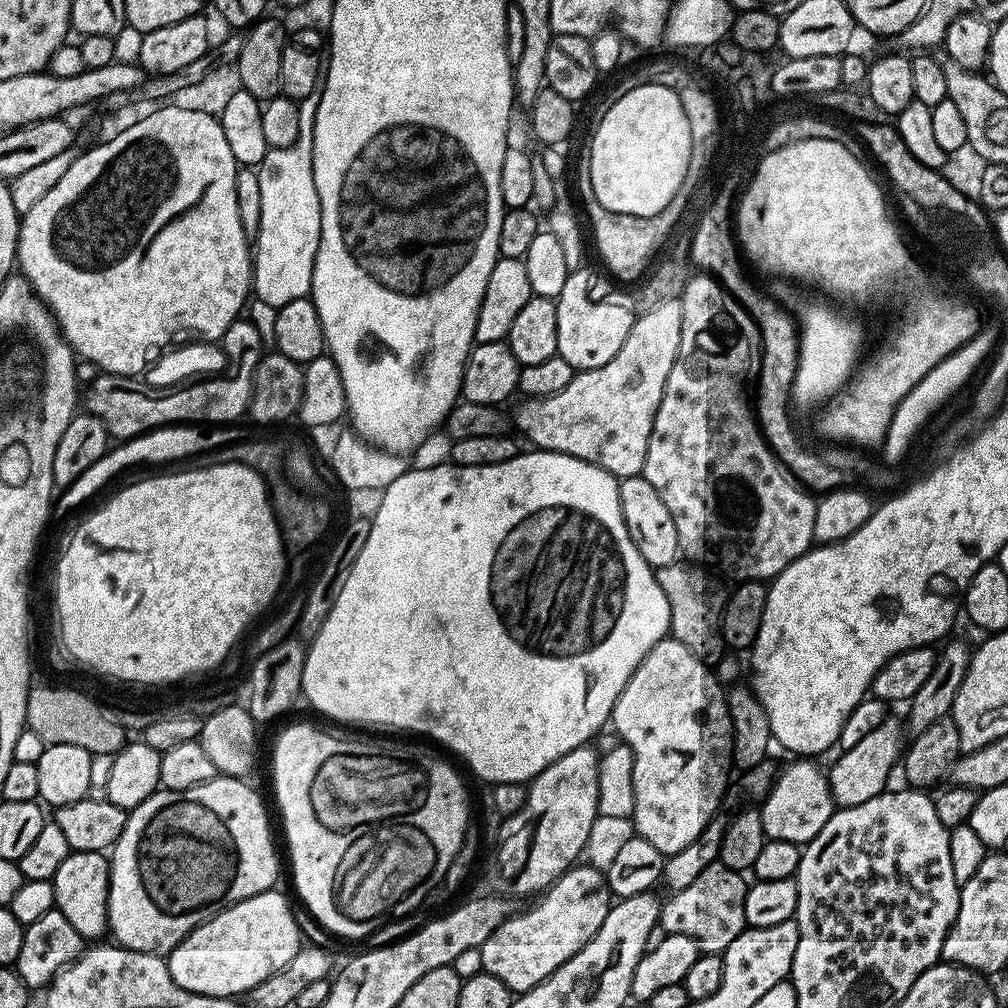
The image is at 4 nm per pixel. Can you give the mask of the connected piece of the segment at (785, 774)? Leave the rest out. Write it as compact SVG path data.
M796 758L793 761L793 764L779 769L776 781L772 783L772 788L759 805L758 811L767 839L794 842L803 846L816 837L818 830L822 830L826 822L830 822L834 801L825 769L820 769L815 759Z

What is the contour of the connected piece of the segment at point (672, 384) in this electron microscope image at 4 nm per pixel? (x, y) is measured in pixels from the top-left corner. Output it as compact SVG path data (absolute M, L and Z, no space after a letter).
M692 274L678 297L682 306L678 358L674 358L658 414L654 414L642 474L646 482L658 490L662 502L666 502L666 510L670 510L670 518L674 518L680 556L685 561L715 570L721 577L729 576L732 582L768 582L813 547L816 500L813 493L805 490L791 470L772 453L749 401L748 404L744 401L744 375L748 372L750 357L740 352L742 338L730 346L730 354L710 354L698 348L704 346L702 338L698 338L704 328L700 322L724 318L740 305L731 296L724 306L720 306L722 296L726 295L722 294L722 289L723 284L715 276Z

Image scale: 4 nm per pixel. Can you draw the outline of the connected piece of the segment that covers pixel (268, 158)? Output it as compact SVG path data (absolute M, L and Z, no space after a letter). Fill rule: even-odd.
M319 91L311 92L304 100L299 101L300 105L300 136L290 146L282 146L281 148L268 148L265 157L262 158L258 165L258 186L262 190L262 218L260 219L260 228L254 234L254 263L252 266L252 292L265 304L269 310L275 310L286 306L286 302L294 302L295 300L305 299L311 293L312 279L314 278L314 258L318 254L318 242L322 234L322 210L318 202L318 189L314 187L314 166L312 159L314 158L314 142L312 141L312 127L314 126L314 118L318 110L318 102L320 101Z

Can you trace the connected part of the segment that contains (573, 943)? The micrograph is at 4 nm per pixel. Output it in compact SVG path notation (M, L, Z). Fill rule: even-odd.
M583 864L563 872L535 901L537 904L533 908L509 916L494 930L494 934L490 934L490 938L486 938L486 942L480 944L484 971L498 978L498 982L505 984L514 994L529 992L550 978L550 974L574 958L574 954L578 954L578 950L598 934L598 926L606 922L606 914L614 903L607 875L601 869L599 872Z

